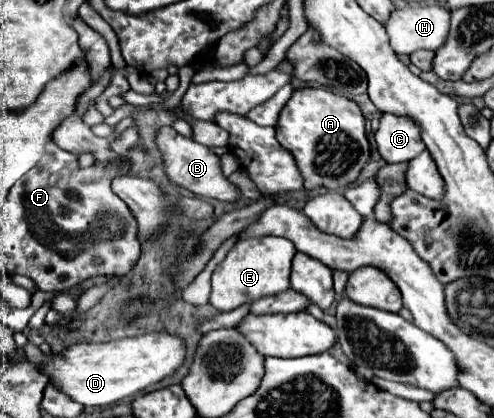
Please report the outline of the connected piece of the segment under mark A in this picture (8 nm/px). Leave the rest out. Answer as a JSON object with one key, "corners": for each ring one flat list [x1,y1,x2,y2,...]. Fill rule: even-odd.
{"corners":[[302,87,292,93,280,111,276,139,294,155,306,189,344,189,356,181,370,157,370,143,364,133,364,117,360,107,342,95,316,87]]}

